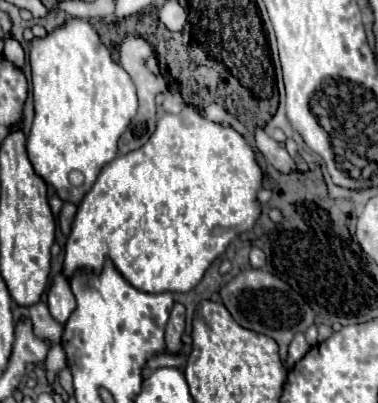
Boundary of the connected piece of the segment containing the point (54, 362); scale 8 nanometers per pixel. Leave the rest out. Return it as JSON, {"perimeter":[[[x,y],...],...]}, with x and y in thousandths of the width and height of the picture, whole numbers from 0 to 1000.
{"perimeter":[[[138,854],[127,883],[122,883],[122,933],[127,933],[127,945],[140,953],[148,943],[148,928],[175,913],[175,883],[169,883],[169,868],[159,854]]]}

